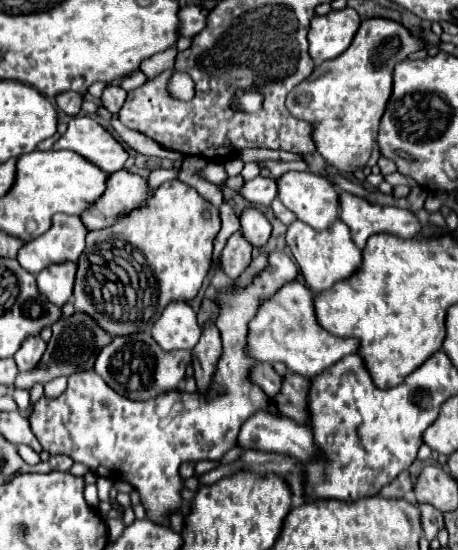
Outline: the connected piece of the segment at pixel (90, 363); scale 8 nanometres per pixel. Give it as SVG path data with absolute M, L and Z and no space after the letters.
M74 312L70 318L62 318L54 324L54 334L48 342L48 350L44 352L44 358L42 362L38 364L36 372L22 372L18 374L16 378L16 388L26 388L30 390L36 382L40 384L46 384L58 376L70 376L74 372L80 372L80 370L92 370L94 368L94 362L96 362L96 356L98 352L112 340L112 336L98 326L98 322L84 314L84 312Z

